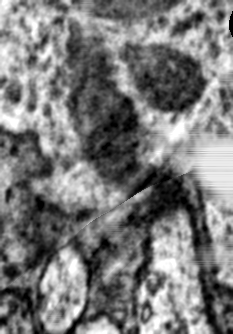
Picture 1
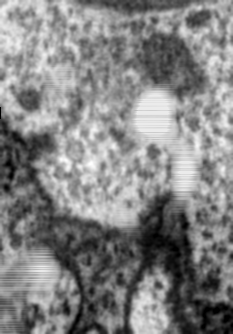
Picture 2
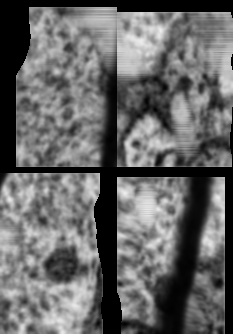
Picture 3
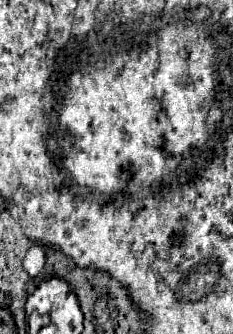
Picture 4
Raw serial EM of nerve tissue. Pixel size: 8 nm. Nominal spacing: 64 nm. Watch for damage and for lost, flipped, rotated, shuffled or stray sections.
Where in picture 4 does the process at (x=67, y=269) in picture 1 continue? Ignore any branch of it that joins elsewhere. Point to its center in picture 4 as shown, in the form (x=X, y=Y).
(x=53, y=298)

